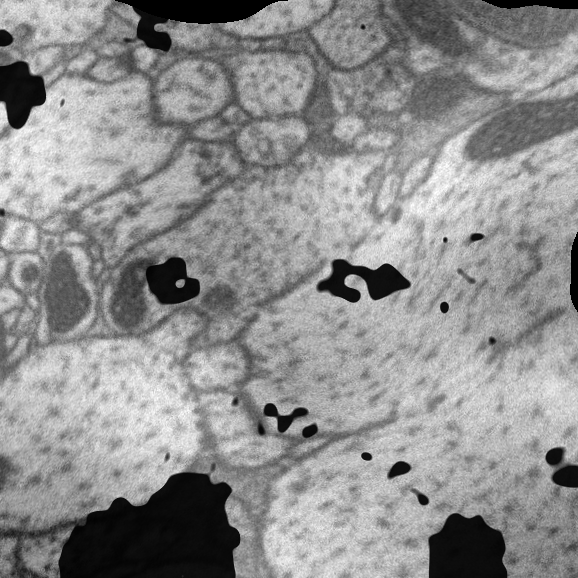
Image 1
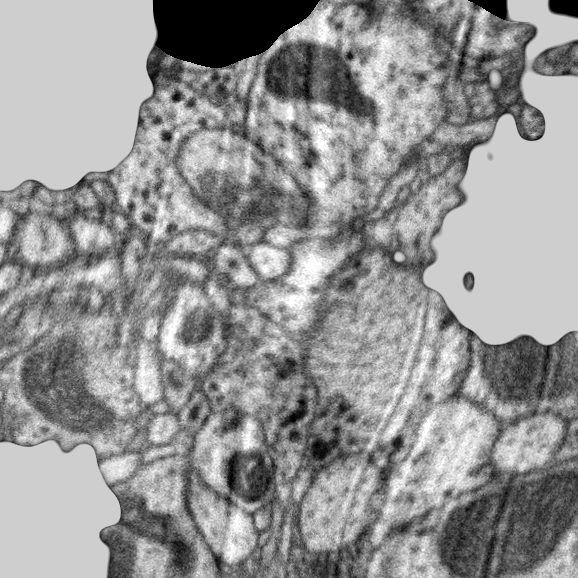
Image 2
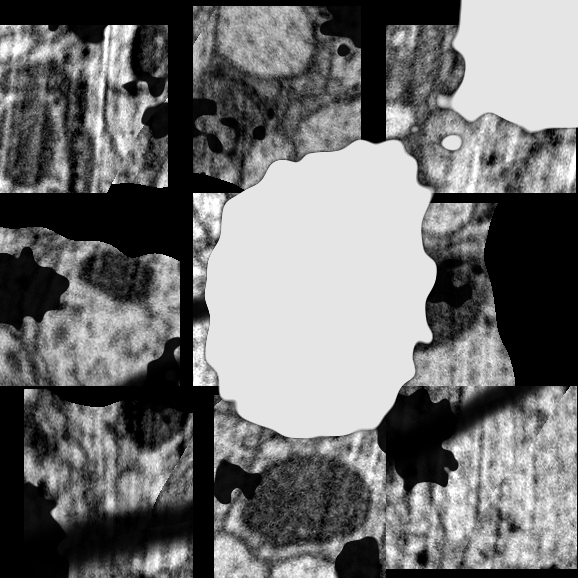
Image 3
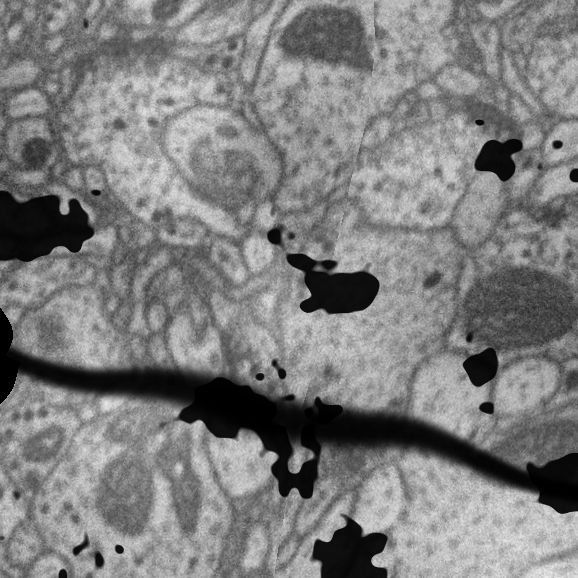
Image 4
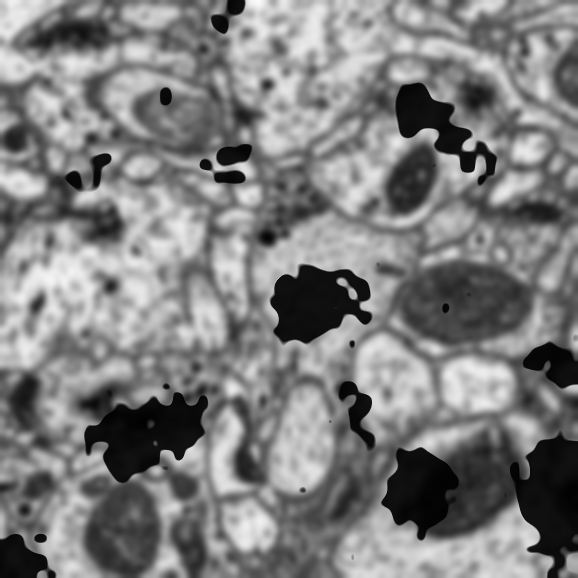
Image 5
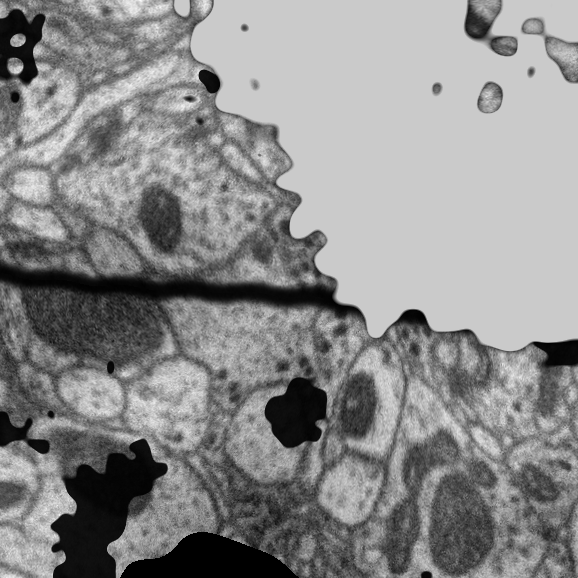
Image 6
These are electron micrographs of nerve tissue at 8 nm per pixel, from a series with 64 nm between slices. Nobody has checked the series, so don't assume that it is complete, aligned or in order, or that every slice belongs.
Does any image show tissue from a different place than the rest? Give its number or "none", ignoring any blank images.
1

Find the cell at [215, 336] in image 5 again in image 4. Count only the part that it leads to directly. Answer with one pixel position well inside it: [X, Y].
[199, 351]

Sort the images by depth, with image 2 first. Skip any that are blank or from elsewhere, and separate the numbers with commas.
2, 4, 3, 6, 5

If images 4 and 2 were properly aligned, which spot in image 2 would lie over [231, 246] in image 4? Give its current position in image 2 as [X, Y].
[239, 253]

